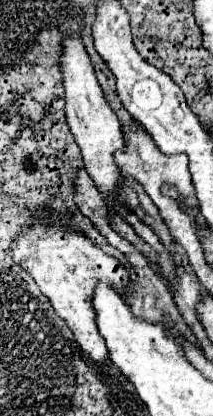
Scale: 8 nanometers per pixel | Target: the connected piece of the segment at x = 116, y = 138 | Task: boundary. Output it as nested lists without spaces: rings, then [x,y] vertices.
[[[63,35],[63,55],[61,55],[61,71],[63,71],[63,87],[65,87],[65,115],[67,115],[67,123],[69,123],[69,131],[73,133],[77,145],[81,147],[81,155],[85,161],[85,169],[91,175],[91,179],[95,181],[99,193],[103,195],[103,199],[117,209],[117,213],[127,219],[133,229],[137,231],[139,237],[145,239],[145,243],[149,243],[157,253],[159,253],[159,271],[171,281],[171,277],[175,277],[175,267],[173,261],[167,253],[167,249],[163,247],[163,243],[159,241],[159,237],[145,225],[141,223],[133,213],[129,213],[123,205],[119,205],[117,201],[117,183],[119,183],[119,169],[107,169],[105,165],[115,165],[113,161],[113,153],[117,149],[123,149],[123,129],[121,123],[115,115],[115,111],[109,107],[109,103],[103,97],[103,91],[97,83],[93,65],[91,65],[91,57],[85,51],[85,45],[81,41],[79,35]]]

